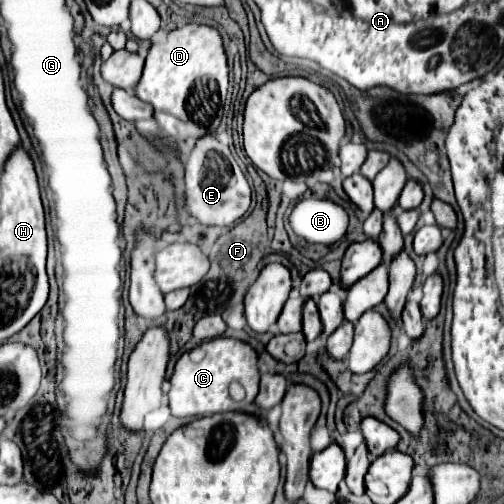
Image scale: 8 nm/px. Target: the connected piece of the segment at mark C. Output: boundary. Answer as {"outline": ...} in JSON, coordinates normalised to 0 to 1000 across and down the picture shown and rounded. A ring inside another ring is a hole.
{"outline":[[[452,669],[405,677],[389,692],[361,700],[337,748],[333,792],[337,792],[341,823],[345,827],[417,827],[429,819],[492,812],[512,780],[512,756],[516,756],[508,712],[512,712],[508,696],[496,685]],[[460,756],[472,756],[488,776],[488,792],[476,800],[460,796],[452,784],[452,764]]]}

